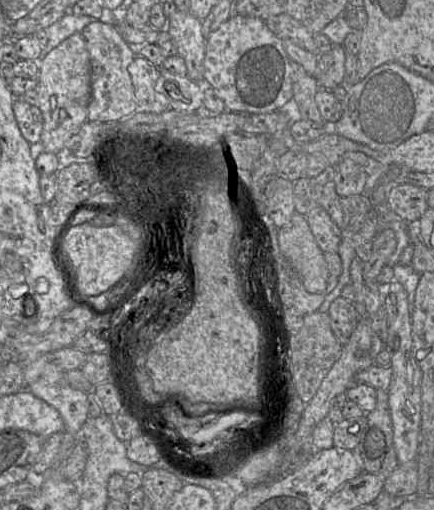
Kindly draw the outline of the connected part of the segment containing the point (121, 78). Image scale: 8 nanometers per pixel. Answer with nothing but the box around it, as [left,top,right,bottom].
[81,21,139,122]

